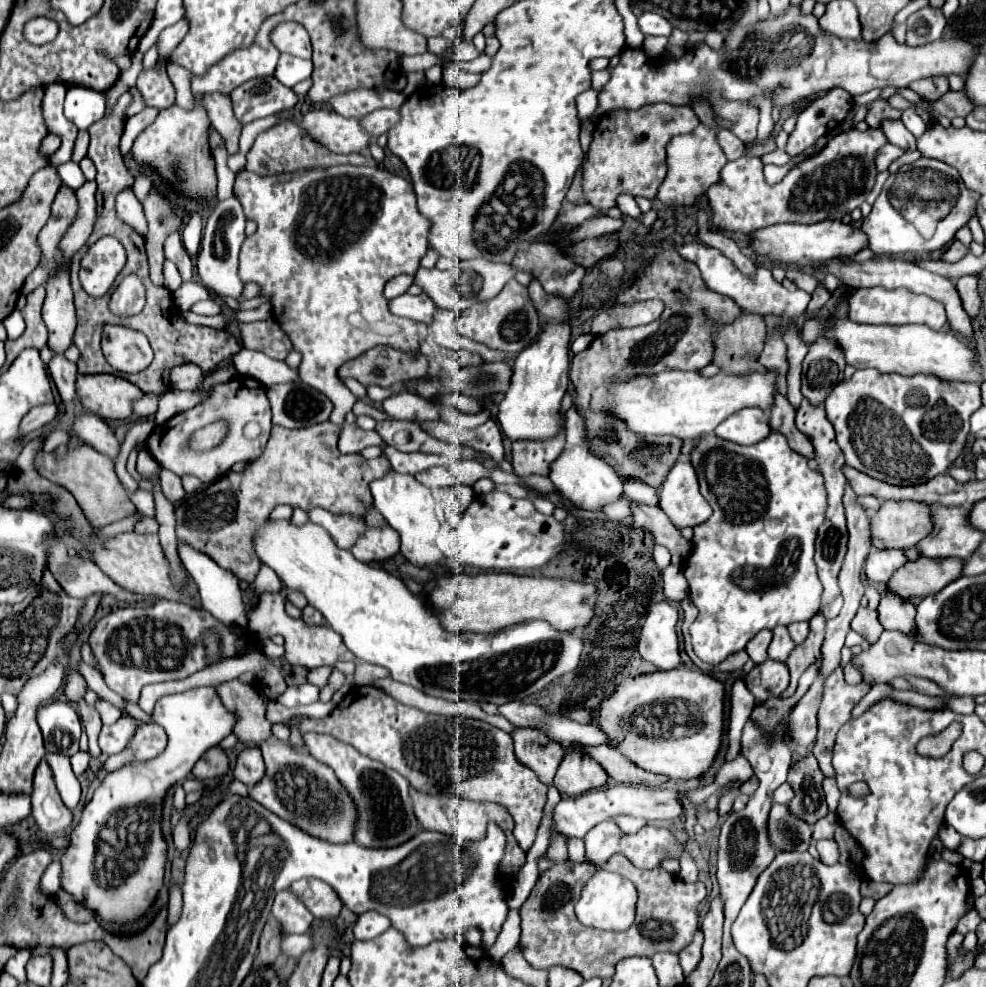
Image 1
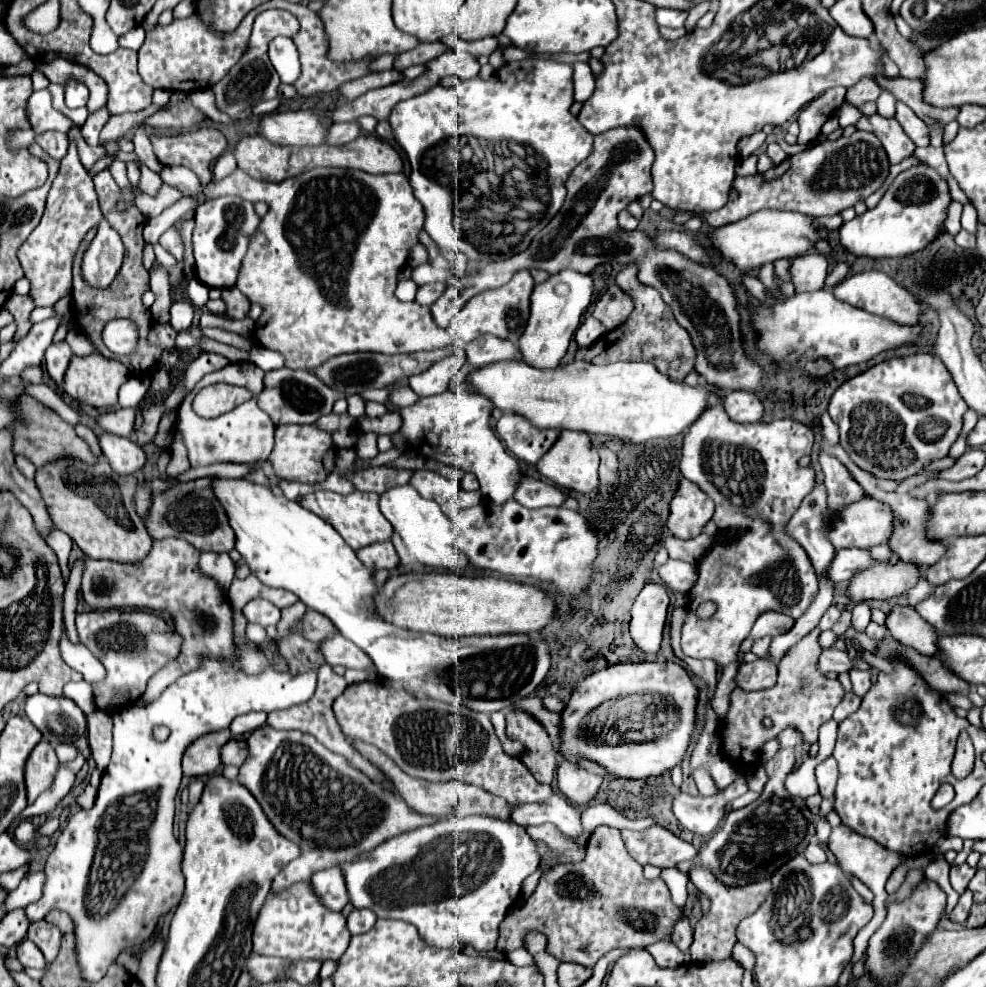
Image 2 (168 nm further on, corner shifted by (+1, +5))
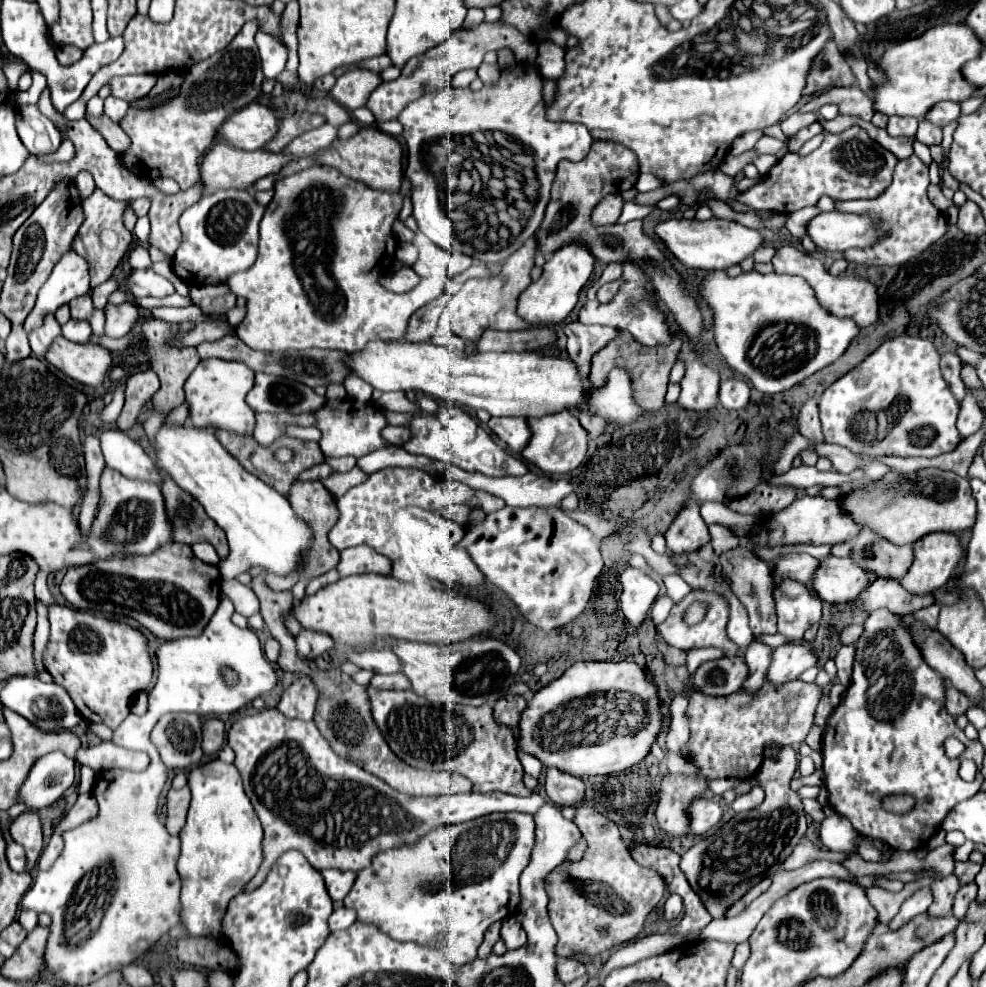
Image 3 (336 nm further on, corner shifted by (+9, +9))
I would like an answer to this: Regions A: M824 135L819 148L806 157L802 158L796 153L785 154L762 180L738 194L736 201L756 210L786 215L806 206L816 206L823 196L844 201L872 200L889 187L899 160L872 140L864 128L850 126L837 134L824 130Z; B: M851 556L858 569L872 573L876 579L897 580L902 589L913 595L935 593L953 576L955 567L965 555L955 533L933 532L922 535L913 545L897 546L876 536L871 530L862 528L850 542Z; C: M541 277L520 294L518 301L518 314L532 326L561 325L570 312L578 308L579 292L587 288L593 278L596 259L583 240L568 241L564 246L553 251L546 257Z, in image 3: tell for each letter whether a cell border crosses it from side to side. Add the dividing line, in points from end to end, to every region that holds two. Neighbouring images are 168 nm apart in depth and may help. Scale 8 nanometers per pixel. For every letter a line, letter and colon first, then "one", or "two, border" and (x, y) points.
A: one
B: two, border (912, 545), (912, 561), (898, 580)
C: one

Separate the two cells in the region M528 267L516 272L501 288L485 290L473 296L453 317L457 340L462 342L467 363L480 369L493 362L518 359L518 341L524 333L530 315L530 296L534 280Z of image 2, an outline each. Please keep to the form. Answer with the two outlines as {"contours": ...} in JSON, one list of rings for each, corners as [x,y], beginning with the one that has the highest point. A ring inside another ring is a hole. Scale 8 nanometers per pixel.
{"contours":[[[[528,267],[516,272],[507,284],[501,288],[485,290],[473,296],[453,317],[453,324],[457,330],[457,340],[462,346],[476,340],[481,335],[492,335],[501,340],[518,343],[524,333],[530,315],[530,296],[534,288],[534,280]]],[[[481,335],[476,340],[463,346],[467,363],[474,369],[480,369],[493,362],[507,359],[518,359],[518,345],[511,341],[501,340],[492,335]]]]}

